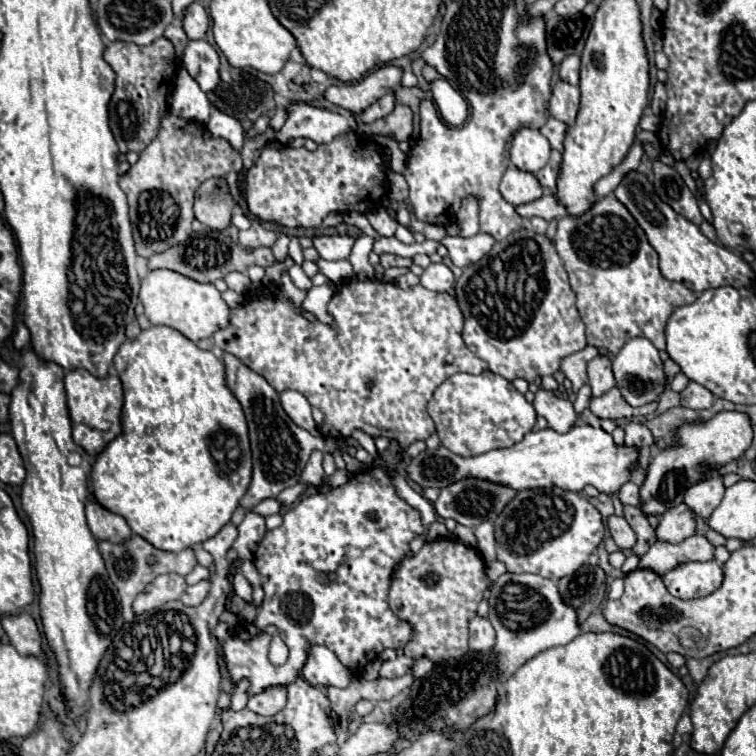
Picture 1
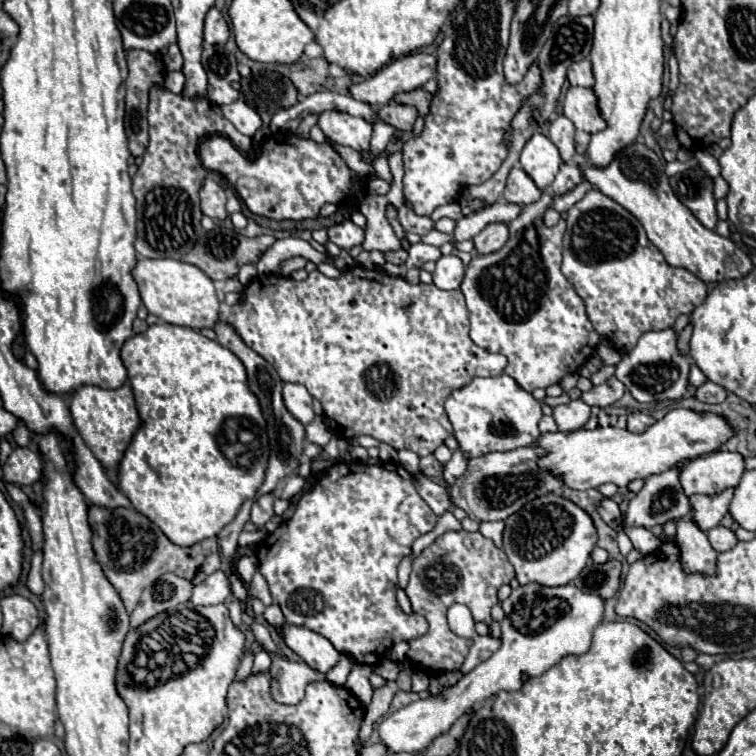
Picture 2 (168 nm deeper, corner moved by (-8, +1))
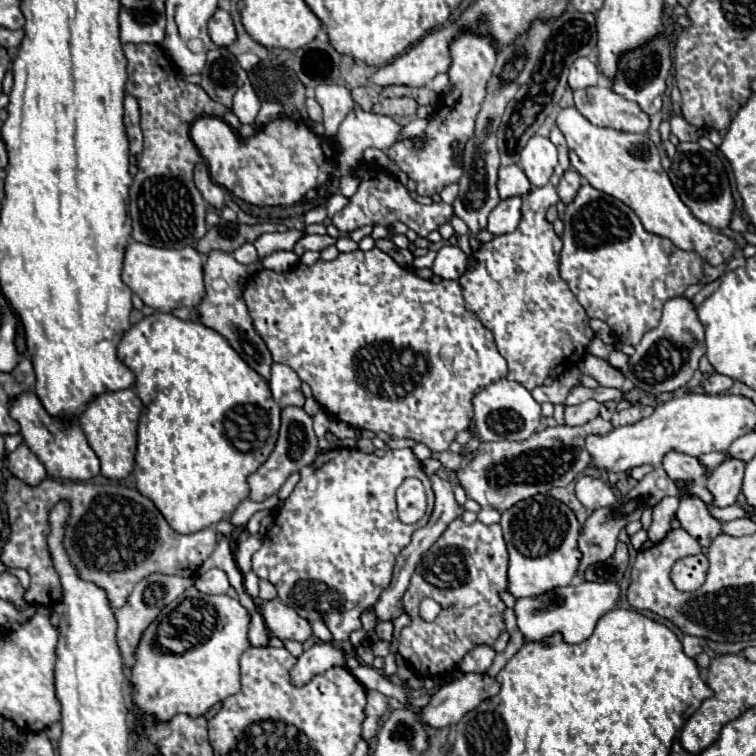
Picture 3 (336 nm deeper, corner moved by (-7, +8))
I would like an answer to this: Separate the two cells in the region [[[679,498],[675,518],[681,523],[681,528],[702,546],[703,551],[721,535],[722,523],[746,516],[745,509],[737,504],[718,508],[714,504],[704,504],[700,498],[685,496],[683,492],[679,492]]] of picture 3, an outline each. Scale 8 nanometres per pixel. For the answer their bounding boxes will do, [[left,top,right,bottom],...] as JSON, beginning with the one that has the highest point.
[[676,492,721,551],[707,504,746,523]]

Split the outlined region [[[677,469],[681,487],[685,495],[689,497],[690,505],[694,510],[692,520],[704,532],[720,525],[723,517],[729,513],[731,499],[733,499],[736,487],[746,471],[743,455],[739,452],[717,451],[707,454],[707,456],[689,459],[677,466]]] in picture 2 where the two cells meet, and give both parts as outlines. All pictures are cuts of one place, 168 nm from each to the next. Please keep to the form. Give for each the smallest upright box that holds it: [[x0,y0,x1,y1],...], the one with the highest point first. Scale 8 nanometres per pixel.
[[677,451,745,495],[689,487,736,532]]

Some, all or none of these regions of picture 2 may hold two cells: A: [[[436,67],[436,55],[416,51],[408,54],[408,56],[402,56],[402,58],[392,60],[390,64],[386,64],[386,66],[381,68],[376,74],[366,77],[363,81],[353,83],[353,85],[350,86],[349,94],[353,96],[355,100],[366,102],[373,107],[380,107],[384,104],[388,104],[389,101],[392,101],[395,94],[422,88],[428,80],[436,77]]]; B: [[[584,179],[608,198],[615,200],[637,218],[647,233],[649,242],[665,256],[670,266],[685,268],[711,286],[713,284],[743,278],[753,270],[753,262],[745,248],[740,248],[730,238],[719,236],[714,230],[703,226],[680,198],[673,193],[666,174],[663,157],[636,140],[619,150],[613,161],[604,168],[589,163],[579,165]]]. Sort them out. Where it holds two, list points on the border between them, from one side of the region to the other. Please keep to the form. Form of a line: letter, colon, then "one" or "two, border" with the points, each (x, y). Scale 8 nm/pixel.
A: one
B: one

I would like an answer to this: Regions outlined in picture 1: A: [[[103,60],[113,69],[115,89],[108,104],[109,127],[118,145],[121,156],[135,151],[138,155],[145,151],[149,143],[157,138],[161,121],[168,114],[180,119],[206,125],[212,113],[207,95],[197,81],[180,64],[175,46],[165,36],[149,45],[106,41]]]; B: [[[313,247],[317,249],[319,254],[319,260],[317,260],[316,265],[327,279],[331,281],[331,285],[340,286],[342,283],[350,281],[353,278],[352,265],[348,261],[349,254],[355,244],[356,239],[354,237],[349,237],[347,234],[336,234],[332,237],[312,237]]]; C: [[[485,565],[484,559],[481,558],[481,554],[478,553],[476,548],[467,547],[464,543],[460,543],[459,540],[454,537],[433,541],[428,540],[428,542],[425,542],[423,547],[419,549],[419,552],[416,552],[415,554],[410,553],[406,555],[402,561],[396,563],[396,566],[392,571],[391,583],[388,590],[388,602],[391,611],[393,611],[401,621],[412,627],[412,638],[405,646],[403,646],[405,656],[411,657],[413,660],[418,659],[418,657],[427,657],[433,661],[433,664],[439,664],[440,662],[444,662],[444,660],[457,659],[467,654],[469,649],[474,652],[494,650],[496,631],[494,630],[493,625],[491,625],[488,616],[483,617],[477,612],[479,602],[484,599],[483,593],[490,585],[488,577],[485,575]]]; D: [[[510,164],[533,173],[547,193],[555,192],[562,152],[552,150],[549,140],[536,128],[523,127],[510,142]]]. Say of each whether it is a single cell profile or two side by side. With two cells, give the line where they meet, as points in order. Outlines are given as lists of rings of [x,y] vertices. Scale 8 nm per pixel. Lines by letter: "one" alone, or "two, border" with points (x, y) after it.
A: two, border (181, 65), (173, 76), (173, 85), (167, 100), (170, 113)
B: two, border (319, 258), (328, 260), (347, 259)
C: two, border (477, 614), (467, 624), (467, 646), (469, 648)
D: two, border (552, 150), (546, 163), (533, 173)

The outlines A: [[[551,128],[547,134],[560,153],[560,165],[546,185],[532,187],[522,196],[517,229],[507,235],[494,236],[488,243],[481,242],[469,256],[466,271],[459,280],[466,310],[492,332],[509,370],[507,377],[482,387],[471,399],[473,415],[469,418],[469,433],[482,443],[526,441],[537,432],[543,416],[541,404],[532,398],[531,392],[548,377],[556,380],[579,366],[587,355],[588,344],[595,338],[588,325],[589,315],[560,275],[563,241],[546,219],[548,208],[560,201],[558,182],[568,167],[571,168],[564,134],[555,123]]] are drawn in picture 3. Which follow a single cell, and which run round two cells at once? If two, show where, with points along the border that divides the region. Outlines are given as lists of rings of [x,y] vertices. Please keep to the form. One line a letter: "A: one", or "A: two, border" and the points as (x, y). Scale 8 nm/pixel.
A: two, border (506, 377), (520, 382), (530, 392)

